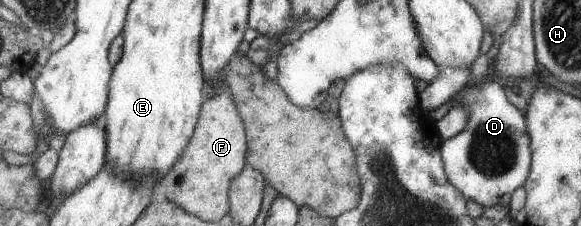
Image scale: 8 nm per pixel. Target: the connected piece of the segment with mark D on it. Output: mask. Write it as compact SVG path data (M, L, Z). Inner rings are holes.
M494 81L464 85L450 99L456 95L460 95L459 99L451 107L463 106L467 110L467 120L455 136L441 141L438 150L443 170L466 200L475 201L483 208L508 205L512 191L523 185L530 173L531 148L526 116L506 99L503 87Z

